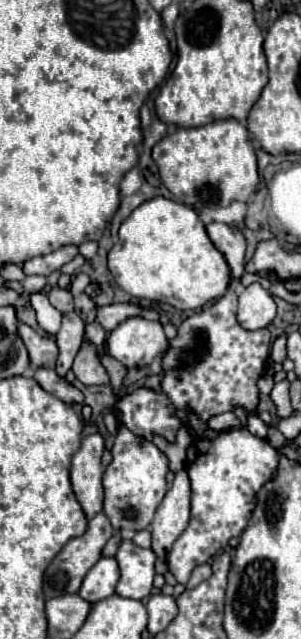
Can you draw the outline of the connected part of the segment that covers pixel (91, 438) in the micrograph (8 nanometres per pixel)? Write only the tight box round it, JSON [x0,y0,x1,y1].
[70,433,104,519]

